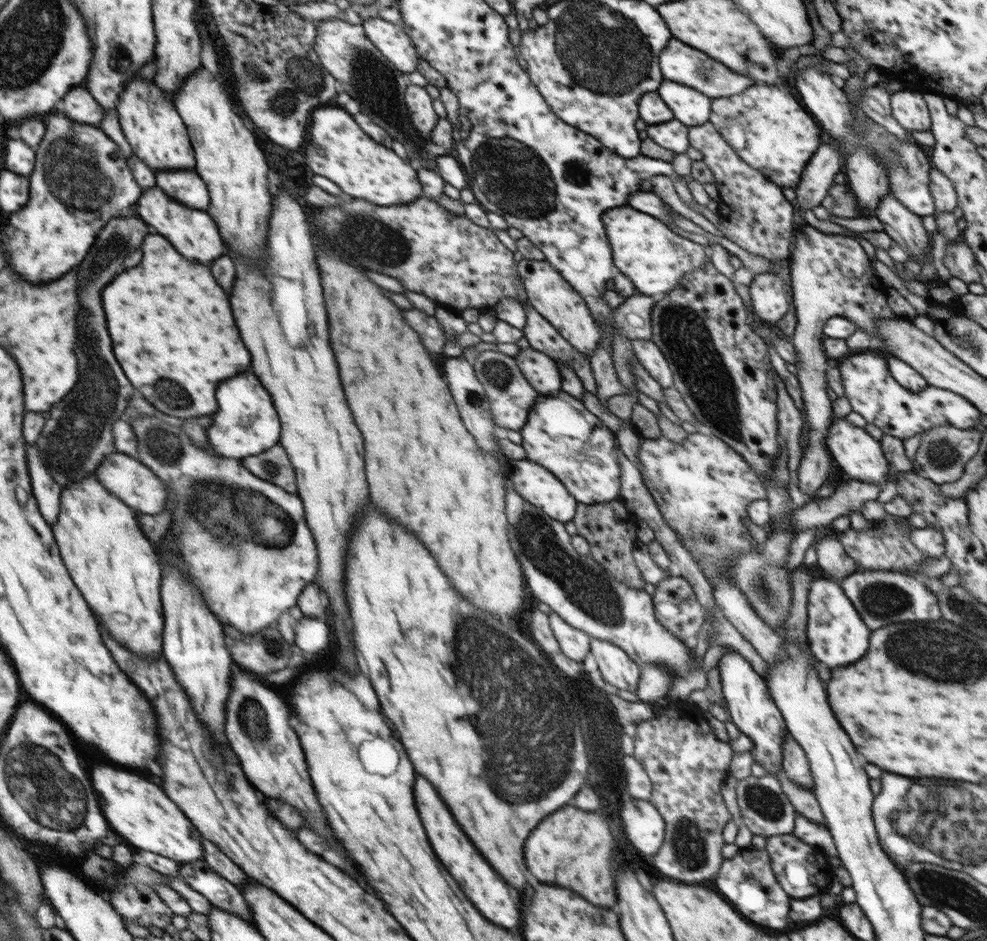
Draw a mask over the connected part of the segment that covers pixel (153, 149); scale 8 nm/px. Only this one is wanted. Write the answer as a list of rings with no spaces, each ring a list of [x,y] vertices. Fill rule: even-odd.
[[[136,76],[124,85],[116,102],[119,123],[133,154],[142,159],[155,173],[159,170],[196,170],[195,149],[186,122],[178,114],[175,104],[168,101],[154,80],[144,81]]]

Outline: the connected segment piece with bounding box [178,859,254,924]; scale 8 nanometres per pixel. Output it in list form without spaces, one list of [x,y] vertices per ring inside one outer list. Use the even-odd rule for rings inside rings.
[[[204,859],[178,862],[180,877],[196,892],[205,896],[213,906],[231,912],[254,924],[253,912],[236,886],[215,873]]]

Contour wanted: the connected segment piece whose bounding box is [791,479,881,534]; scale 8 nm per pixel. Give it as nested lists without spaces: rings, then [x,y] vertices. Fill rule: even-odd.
[[[856,479],[848,480],[848,482],[836,485],[836,490],[829,497],[820,497],[817,500],[810,500],[803,507],[796,508],[793,511],[791,521],[795,534],[798,531],[807,528],[818,528],[819,526],[826,525],[829,526],[834,519],[841,515],[849,516],[851,512],[860,511],[865,502],[868,502],[868,500],[876,500],[880,491],[881,488],[878,485],[873,485]]]

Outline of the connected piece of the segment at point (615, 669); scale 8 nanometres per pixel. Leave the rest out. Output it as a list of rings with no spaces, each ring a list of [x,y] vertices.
[[[591,637],[590,646],[590,652],[597,659],[605,682],[614,685],[618,690],[636,692],[641,668],[628,656],[628,653],[609,640],[594,637]]]

